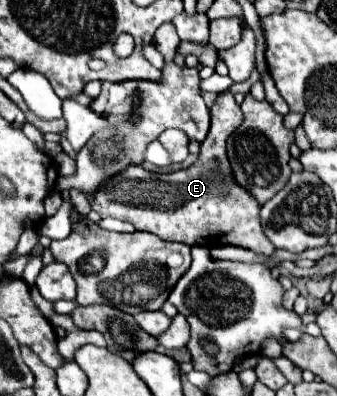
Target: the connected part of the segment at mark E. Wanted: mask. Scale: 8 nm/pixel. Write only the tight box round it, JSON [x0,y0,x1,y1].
[91,92,275,257]

